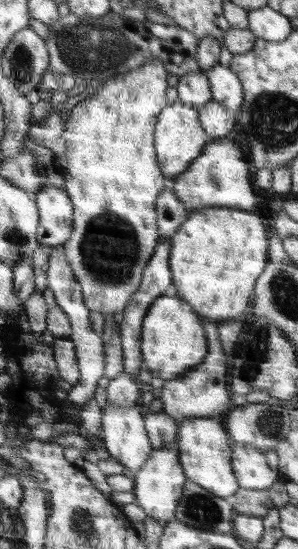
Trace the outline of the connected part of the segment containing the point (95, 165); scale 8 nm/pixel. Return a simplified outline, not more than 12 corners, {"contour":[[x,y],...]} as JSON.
{"contour":[[163,65],[95,82],[28,139],[74,207],[88,311],[126,309],[158,246]]}

